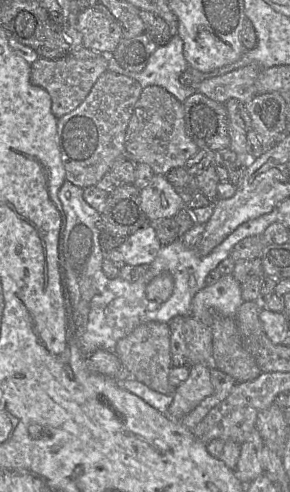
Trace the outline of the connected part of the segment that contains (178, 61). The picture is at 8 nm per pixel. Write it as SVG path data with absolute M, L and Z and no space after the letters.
M177 34L166 45L156 48L141 72L128 71L112 55L107 56L108 71L132 78L142 88L160 86L182 103L196 92L194 87L185 87L180 83L180 77L189 69L189 65L183 55L183 41Z

